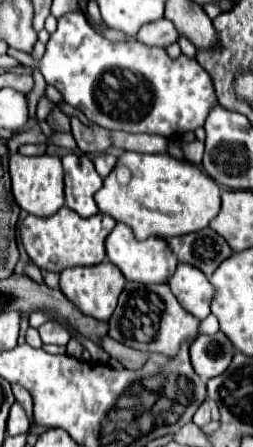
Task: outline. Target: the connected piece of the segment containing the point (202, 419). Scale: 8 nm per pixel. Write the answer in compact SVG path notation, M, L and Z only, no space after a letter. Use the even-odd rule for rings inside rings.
M208 398L202 402L202 406L198 408L198 412L194 414L194 424L196 426L204 426L210 422L210 406L208 406Z

